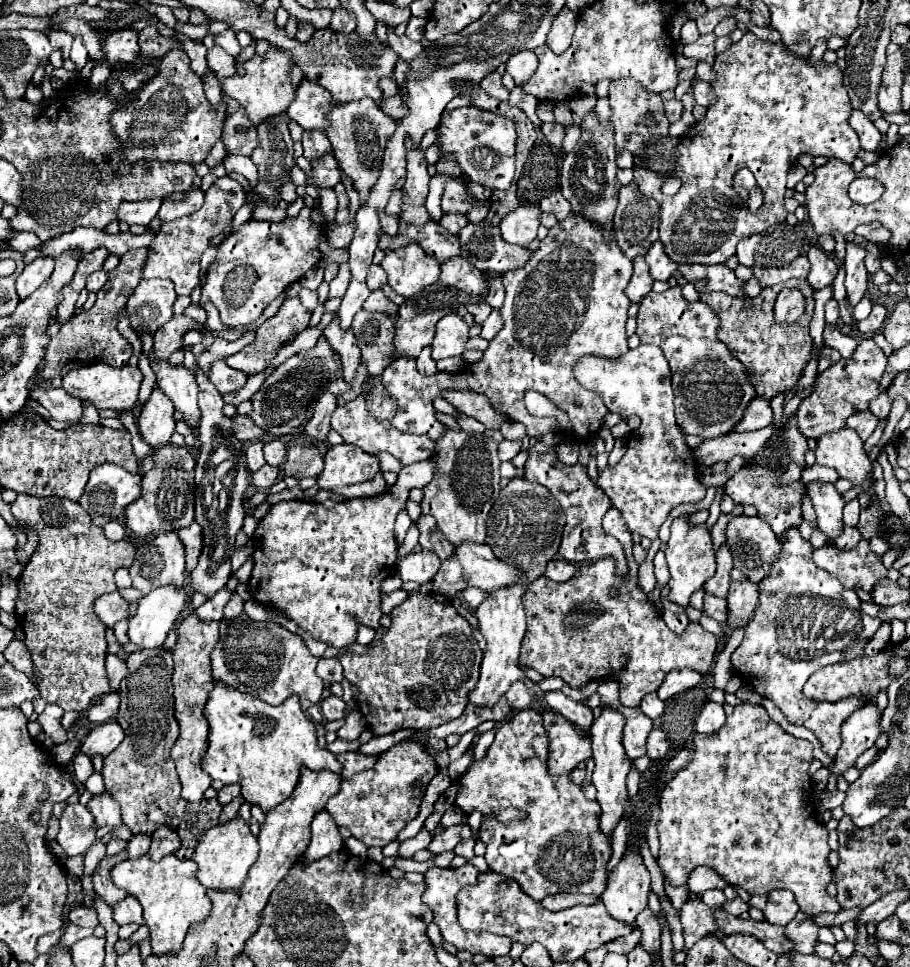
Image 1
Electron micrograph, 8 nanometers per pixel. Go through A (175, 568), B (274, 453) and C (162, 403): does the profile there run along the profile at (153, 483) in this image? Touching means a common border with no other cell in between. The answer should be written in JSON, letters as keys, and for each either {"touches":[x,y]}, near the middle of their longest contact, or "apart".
{"A":{"touches":[160,533]},"B":"apart","C":{"touches":[161,445]}}

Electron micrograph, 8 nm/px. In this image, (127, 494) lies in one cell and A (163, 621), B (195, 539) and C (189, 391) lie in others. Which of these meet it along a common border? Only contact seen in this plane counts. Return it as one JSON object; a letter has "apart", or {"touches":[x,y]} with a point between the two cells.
{"A":"apart","B":"apart","C":"apart"}

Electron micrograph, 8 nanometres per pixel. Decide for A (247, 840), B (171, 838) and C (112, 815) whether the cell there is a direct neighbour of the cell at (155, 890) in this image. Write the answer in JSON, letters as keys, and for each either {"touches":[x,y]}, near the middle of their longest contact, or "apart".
{"A":{"touches":[196,876]},"B":{"touches":[160,858]},"C":"apart"}

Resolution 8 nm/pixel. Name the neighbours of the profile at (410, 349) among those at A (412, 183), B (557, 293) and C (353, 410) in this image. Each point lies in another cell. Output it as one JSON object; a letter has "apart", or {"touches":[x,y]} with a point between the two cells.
{"A":{"touches":[450,258]},"B":{"touches":[404,357]},"C":"apart"}

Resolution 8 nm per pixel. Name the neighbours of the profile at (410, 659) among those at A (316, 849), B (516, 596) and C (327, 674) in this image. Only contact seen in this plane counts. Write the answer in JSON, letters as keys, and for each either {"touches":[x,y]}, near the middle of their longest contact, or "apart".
{"A":"apart","B":{"touches":[478,678]},"C":{"touches":[341,666]}}

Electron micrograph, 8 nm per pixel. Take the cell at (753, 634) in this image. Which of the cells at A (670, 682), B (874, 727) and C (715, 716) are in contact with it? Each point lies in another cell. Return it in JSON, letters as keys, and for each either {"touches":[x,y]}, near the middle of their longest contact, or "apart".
{"A":"apart","B":{"touches":[841,727]},"C":"apart"}

